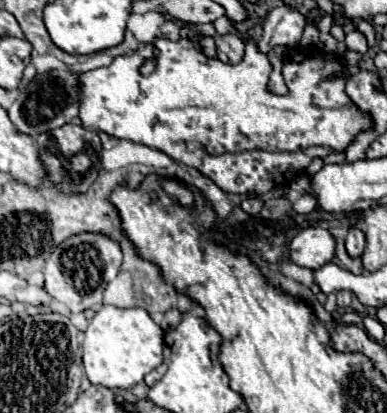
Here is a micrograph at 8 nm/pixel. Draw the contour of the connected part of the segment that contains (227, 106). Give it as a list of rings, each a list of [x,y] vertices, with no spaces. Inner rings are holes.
[[[156,39],[152,47],[146,45],[134,53],[116,57],[108,67],[78,75],[78,117],[82,125],[94,131],[100,129],[118,139],[130,139],[154,147],[170,155],[174,161],[198,169],[228,193],[268,193],[272,185],[288,185],[292,183],[292,177],[302,173],[302,169],[308,167],[306,163],[314,159],[306,153],[308,147],[344,151],[362,129],[370,127],[370,117],[362,113],[344,91],[346,79],[330,79],[334,71],[342,69],[342,63],[338,61],[324,61],[314,55],[308,55],[302,63],[292,59],[284,61],[282,75],[288,93],[278,97],[268,91],[272,65],[252,41],[246,41],[246,55],[238,65],[208,59],[190,39]],[[146,59],[154,61],[154,71],[150,75],[140,73]]]

